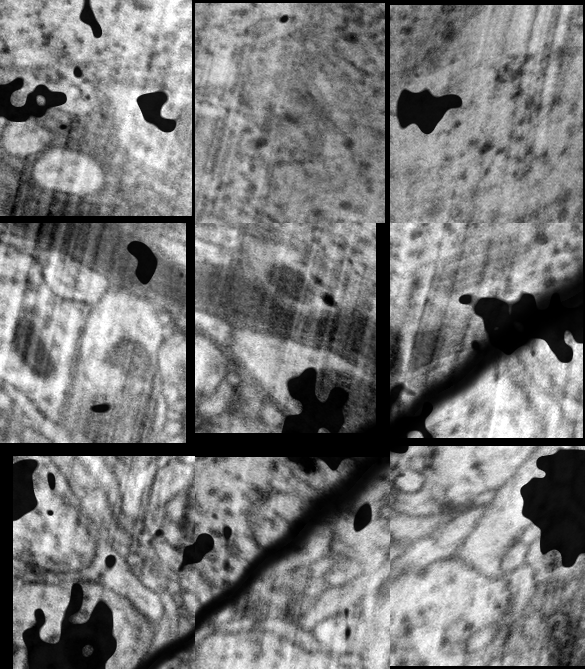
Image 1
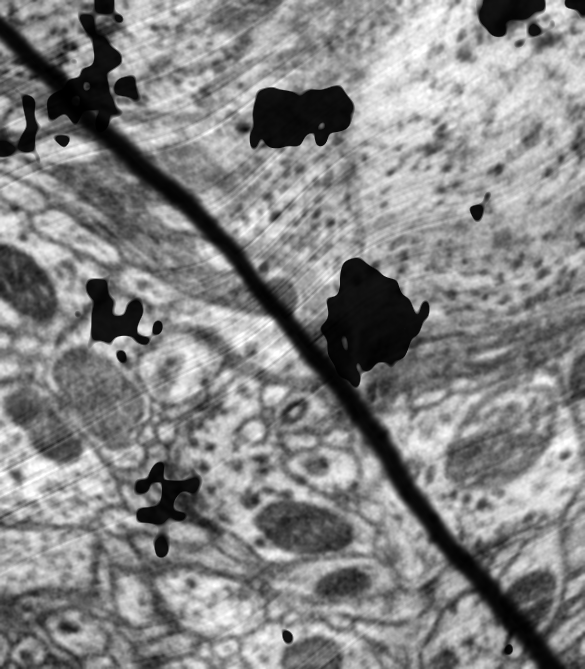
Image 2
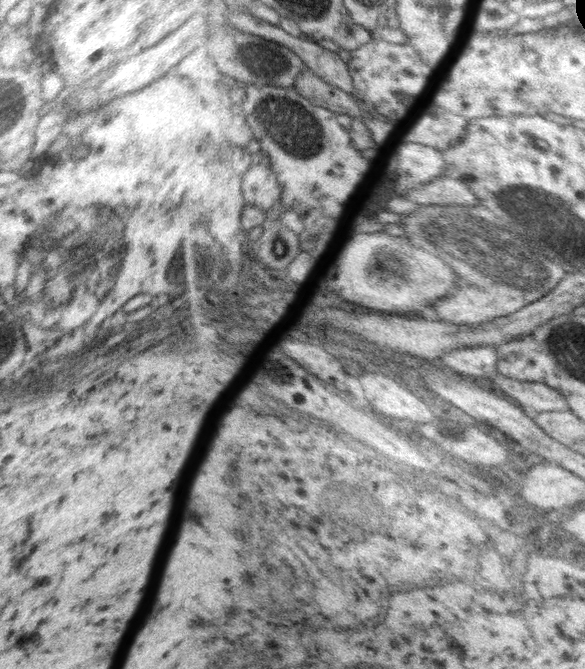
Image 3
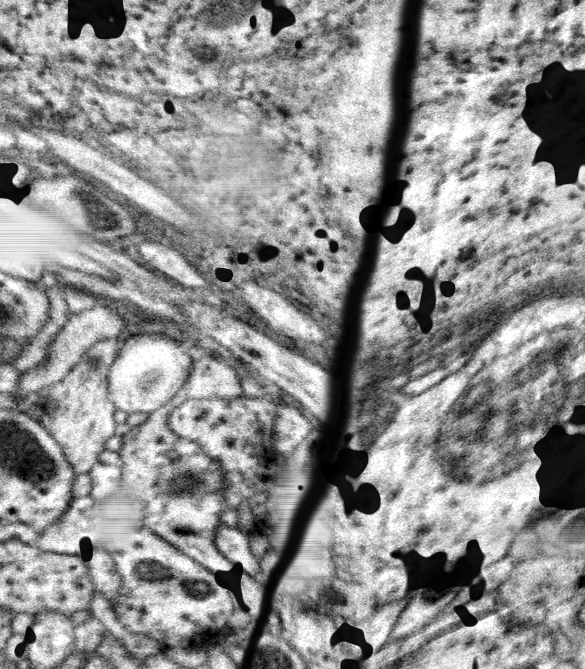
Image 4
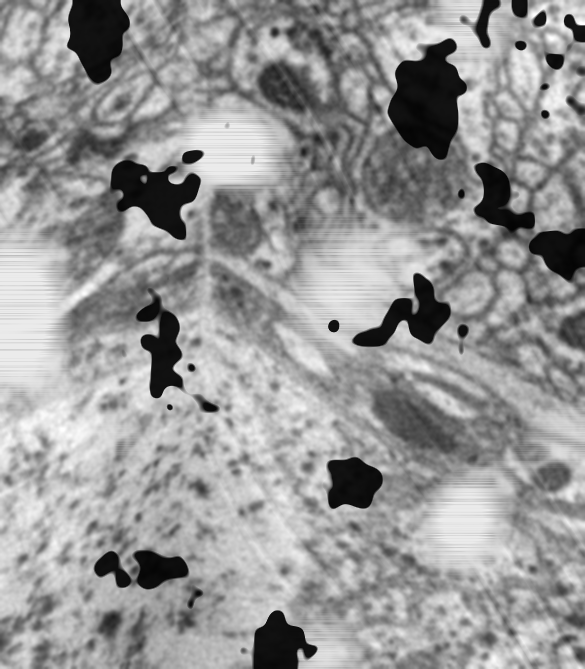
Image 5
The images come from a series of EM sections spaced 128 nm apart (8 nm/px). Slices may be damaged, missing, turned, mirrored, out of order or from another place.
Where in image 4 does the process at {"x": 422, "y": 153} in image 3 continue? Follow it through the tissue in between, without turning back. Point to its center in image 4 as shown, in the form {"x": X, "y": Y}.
{"x": 107, "y": 469}

